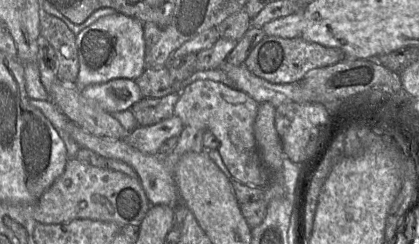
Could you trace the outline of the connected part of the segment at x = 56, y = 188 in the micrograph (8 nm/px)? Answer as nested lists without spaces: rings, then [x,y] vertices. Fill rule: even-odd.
[[[69,158],[64,172],[34,204],[34,218],[41,224],[61,224],[75,219],[112,222],[123,227],[140,225],[151,204],[138,178],[109,168],[98,168]]]

